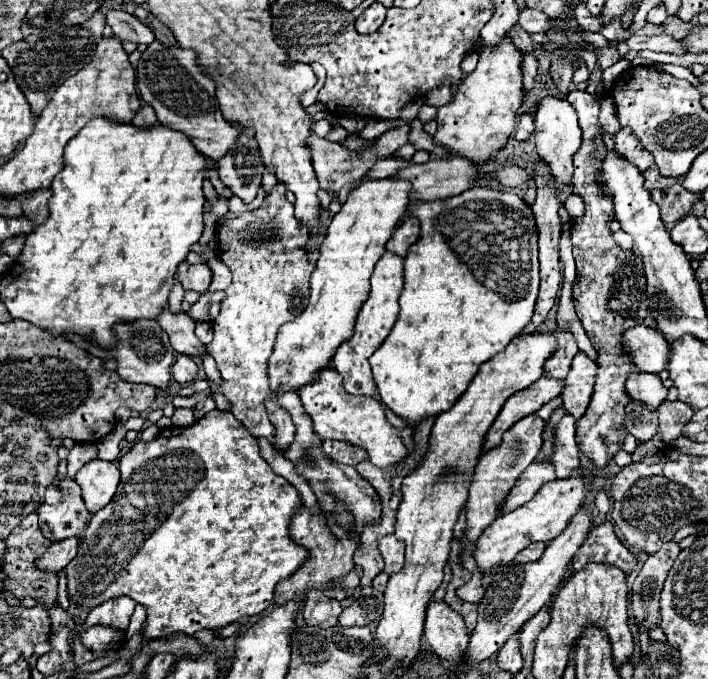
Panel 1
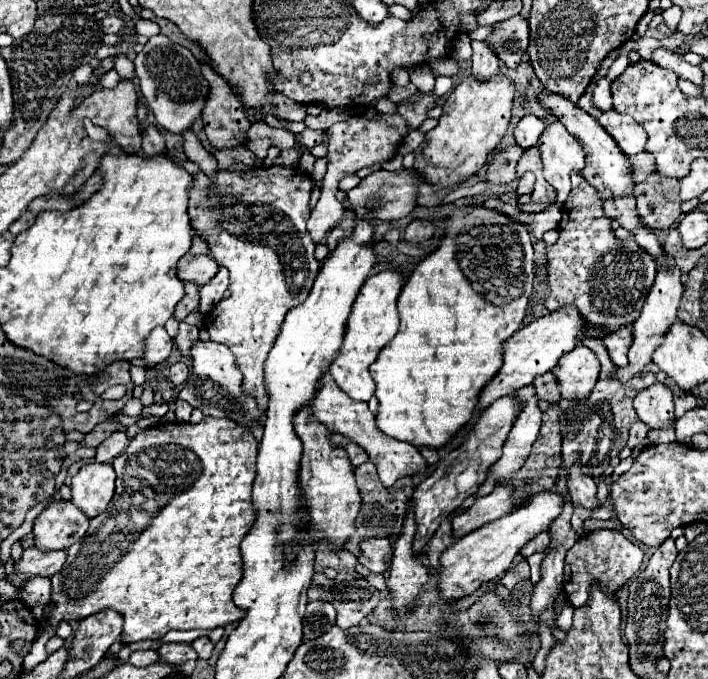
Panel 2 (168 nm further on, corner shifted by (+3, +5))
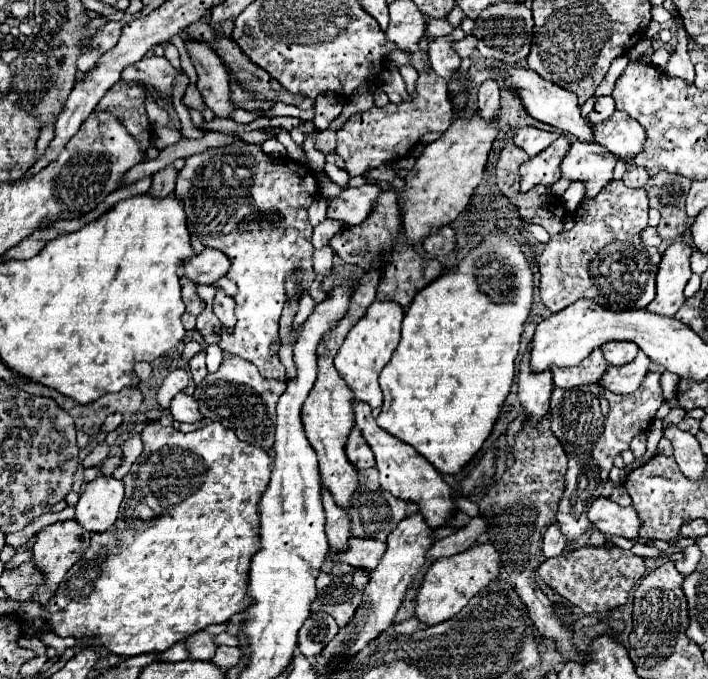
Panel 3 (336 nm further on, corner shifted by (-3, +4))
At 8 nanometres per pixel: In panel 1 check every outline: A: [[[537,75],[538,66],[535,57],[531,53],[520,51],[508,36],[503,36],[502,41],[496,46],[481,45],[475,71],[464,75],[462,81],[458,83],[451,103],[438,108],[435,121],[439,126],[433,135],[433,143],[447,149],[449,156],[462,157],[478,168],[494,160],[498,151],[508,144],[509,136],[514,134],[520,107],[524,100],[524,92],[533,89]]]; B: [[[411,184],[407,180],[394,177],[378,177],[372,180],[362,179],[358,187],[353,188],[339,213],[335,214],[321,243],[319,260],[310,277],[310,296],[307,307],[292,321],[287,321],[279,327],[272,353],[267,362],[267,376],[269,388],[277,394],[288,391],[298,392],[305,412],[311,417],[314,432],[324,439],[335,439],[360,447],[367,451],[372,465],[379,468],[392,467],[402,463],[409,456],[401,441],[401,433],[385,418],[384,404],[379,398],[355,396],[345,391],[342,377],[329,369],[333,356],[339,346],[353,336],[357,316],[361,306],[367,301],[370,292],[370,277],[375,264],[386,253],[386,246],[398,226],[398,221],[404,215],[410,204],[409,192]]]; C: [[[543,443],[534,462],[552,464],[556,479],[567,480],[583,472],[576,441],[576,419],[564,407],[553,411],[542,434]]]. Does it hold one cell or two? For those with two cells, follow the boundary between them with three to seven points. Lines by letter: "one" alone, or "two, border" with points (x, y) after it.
A: two, border (524, 53), (520, 60), (520, 65), (522, 85), (525, 90)
B: two, border (328, 368), (325, 368), (313, 382), (305, 384), (298, 392)
C: two, border (566, 414), (555, 426), (553, 462)

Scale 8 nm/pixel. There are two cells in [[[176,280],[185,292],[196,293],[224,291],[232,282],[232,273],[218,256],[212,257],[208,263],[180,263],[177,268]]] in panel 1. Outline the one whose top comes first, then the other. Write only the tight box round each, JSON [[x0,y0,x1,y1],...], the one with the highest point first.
[[208,256,232,292],[176,261,212,293]]

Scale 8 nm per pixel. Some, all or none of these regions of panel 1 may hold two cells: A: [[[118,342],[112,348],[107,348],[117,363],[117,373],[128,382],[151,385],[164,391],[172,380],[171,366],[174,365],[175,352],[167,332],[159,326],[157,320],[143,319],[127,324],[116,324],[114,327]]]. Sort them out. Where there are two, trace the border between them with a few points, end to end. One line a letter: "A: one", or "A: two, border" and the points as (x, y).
A: one

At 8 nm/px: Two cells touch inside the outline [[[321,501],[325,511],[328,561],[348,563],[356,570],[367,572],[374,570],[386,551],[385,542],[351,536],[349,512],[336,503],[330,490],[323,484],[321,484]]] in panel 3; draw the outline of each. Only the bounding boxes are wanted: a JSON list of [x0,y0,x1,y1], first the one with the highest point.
[[321,484,351,552],[327,536,385,572]]

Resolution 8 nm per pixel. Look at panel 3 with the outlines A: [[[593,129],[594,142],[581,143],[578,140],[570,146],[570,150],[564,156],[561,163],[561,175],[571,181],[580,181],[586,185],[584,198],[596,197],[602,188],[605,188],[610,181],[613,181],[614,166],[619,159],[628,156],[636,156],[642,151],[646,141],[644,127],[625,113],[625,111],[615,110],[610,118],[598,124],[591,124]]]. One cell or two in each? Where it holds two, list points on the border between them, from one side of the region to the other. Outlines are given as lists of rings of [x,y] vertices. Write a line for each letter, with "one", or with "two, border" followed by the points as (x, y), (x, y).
A: two, border (594, 142), (607, 148), (617, 158)

